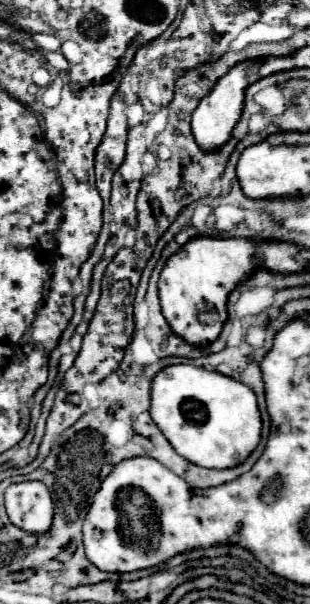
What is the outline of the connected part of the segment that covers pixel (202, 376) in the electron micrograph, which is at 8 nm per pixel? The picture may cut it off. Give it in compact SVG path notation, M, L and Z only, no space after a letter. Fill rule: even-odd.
M170 365L152 381L150 415L178 455L206 469L244 463L258 447L262 417L254 391L234 377L194 365Z

